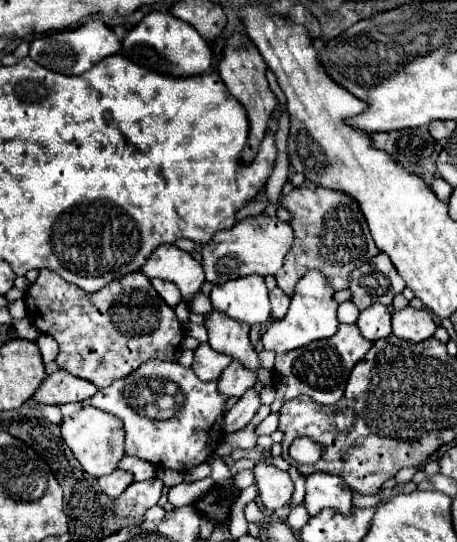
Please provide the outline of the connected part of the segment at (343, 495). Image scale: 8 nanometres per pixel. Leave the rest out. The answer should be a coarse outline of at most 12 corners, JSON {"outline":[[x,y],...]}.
{"outline":[[313,473],[305,481],[305,509],[351,513],[353,493],[341,477]]}

